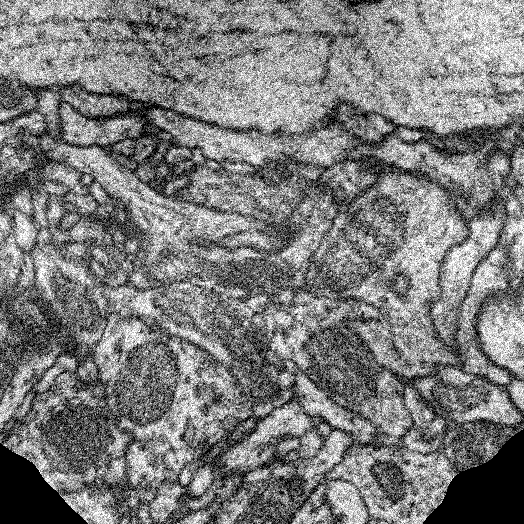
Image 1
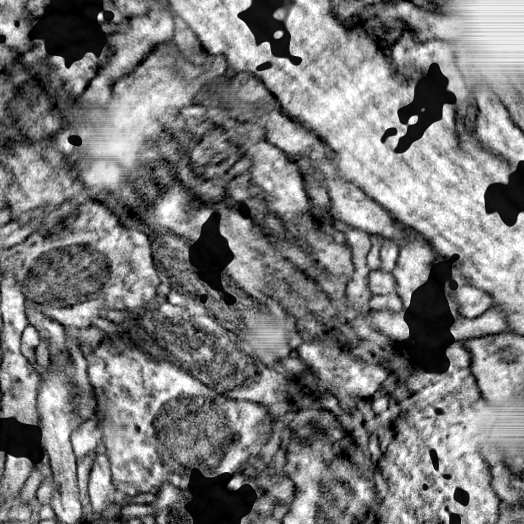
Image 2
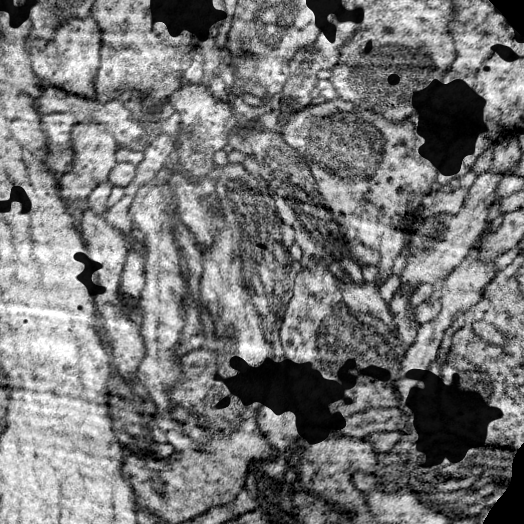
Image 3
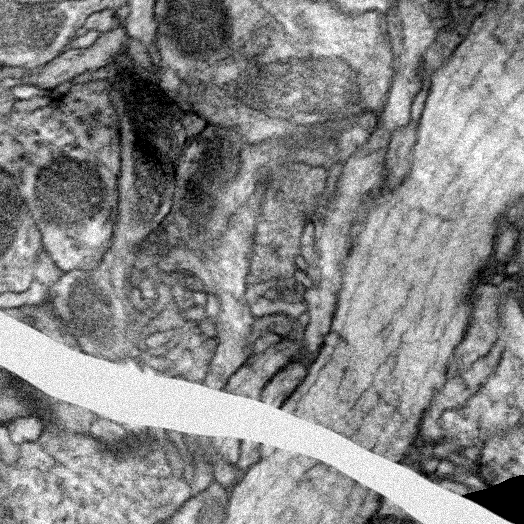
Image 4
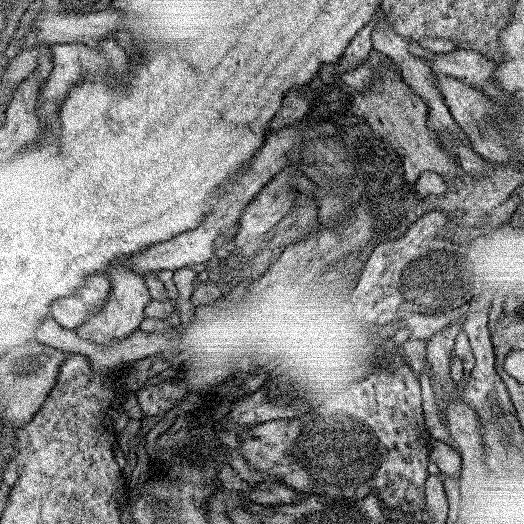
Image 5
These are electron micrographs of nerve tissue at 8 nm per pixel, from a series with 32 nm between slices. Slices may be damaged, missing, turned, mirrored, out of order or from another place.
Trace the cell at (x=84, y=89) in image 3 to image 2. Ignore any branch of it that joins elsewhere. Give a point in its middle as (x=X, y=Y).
(x=505, y=381)

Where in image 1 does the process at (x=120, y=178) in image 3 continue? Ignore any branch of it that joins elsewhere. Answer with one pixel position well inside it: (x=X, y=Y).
(x=126, y=149)

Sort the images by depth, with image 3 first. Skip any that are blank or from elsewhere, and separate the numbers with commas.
3, 2, 5, 1, 4

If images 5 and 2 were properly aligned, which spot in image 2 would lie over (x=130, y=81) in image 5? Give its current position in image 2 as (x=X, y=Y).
(x=390, y=64)

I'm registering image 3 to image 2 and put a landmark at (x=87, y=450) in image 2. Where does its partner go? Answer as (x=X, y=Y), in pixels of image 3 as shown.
(x=448, y=194)

